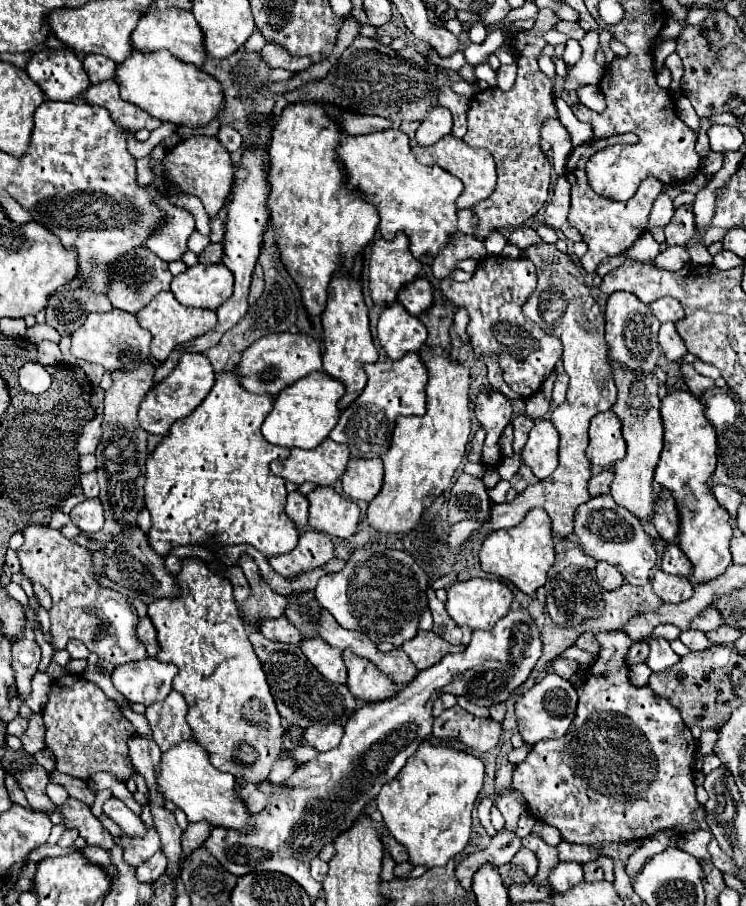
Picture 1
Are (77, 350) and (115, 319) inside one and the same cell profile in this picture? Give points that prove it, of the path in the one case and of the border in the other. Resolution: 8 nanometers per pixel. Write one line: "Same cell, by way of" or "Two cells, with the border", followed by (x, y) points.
Same cell, by way of (95, 337)

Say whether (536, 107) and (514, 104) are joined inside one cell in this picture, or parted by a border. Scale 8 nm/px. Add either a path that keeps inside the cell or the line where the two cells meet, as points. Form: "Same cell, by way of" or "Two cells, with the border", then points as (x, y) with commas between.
Same cell, by way of (525, 104)

